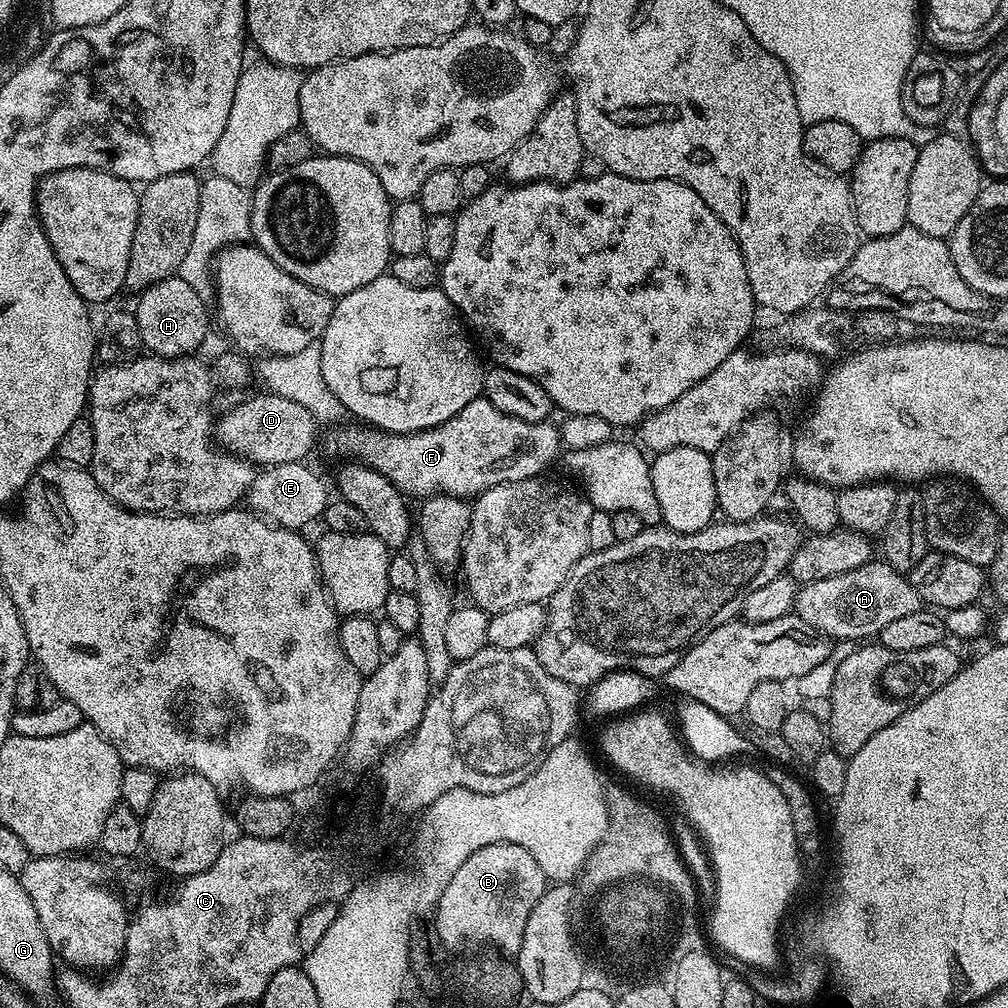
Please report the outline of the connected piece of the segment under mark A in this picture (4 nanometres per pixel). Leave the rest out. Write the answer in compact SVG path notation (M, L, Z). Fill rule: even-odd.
M871 560L857 570L801 585L794 612L800 620L831 639L860 642L877 637L887 623L913 613L923 604L903 573L898 573L887 561Z

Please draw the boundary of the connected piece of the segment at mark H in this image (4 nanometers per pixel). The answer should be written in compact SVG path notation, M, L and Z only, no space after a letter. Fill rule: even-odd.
M176 274L149 286L139 293L138 299L140 301L134 305L134 311L140 331L140 343L151 355L190 356L197 351L195 348L207 338L209 305L204 304L198 294L194 292L193 287L180 280Z

